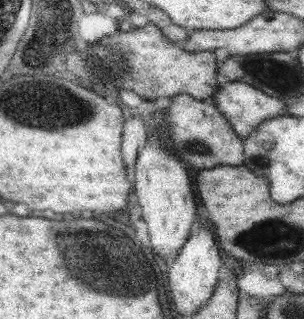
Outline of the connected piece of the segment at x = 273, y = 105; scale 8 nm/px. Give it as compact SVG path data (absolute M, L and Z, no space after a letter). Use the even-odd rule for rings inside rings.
M222 81L210 100L243 139L261 122L288 115L281 100L245 82Z

